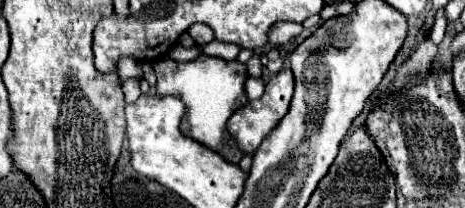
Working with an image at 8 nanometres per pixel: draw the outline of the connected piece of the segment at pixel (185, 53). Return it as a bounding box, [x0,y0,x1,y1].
[169,44,201,62]

